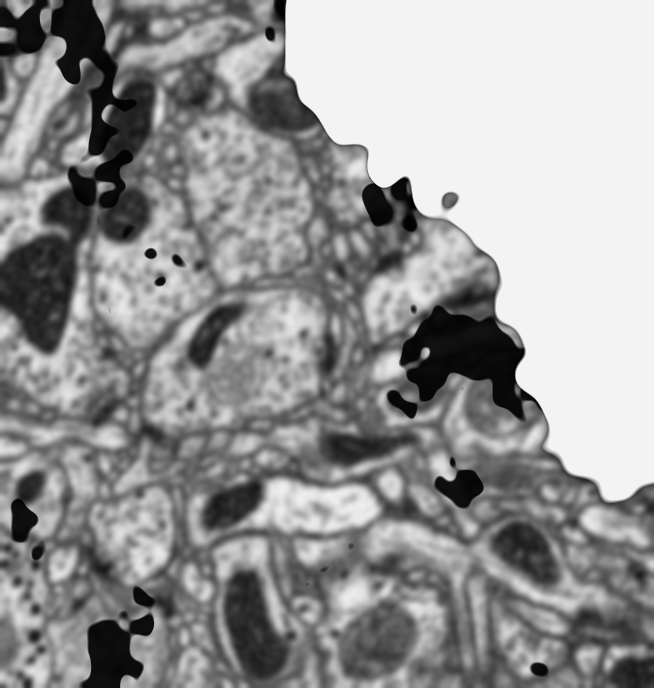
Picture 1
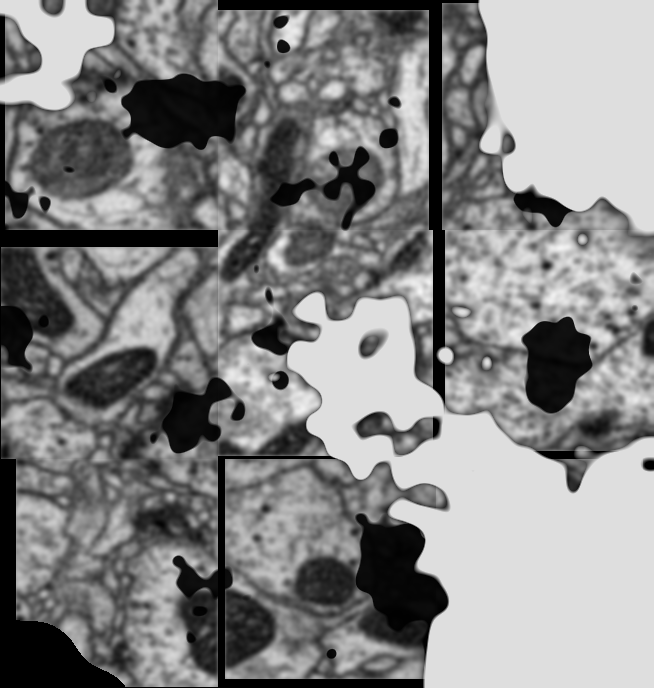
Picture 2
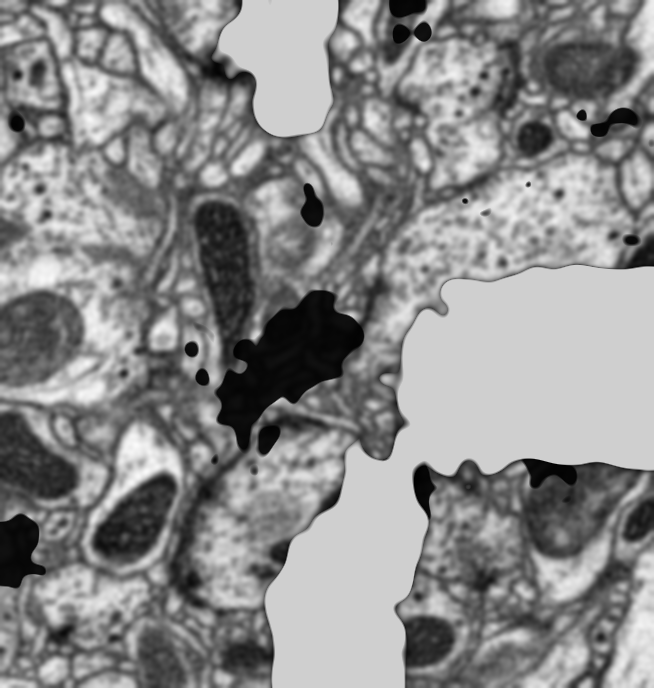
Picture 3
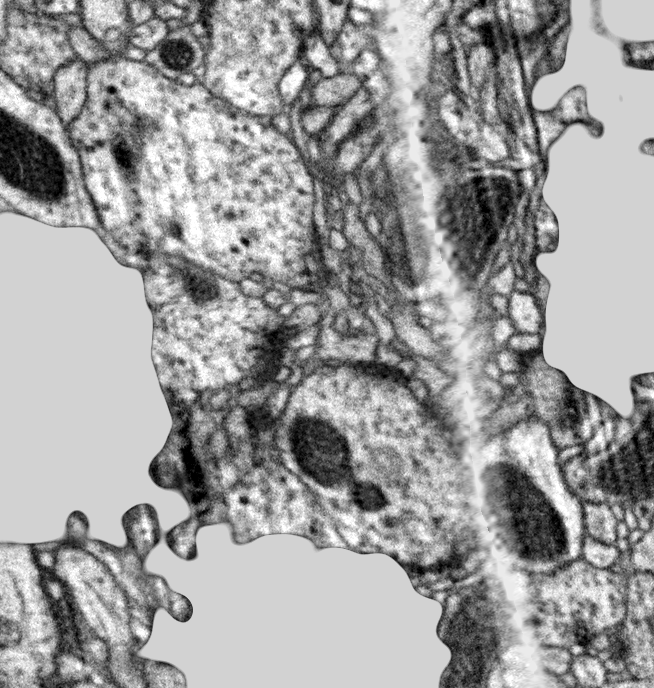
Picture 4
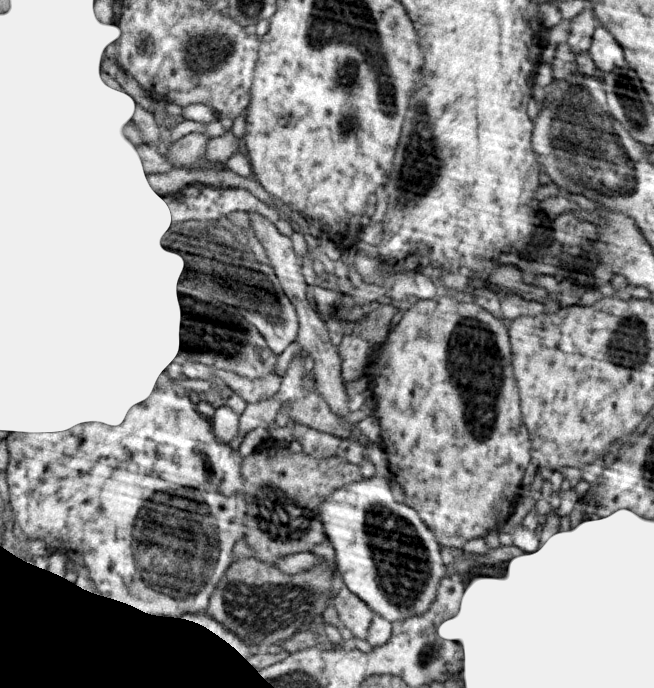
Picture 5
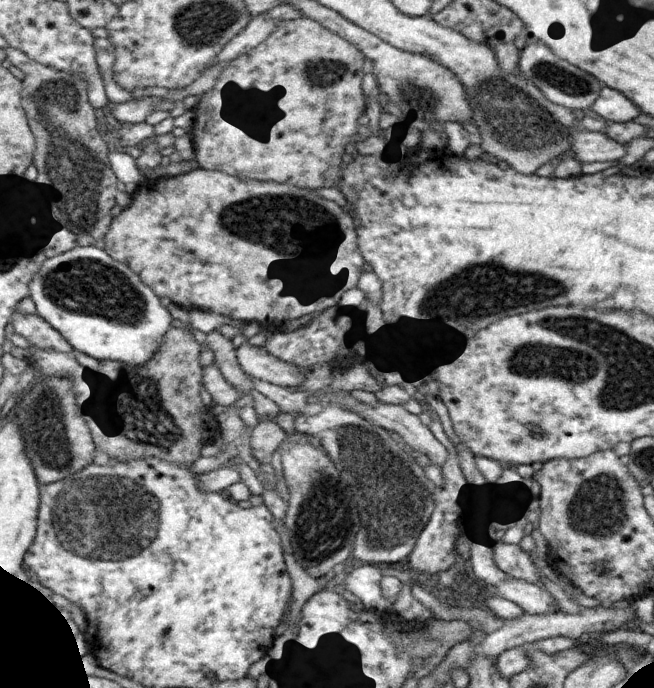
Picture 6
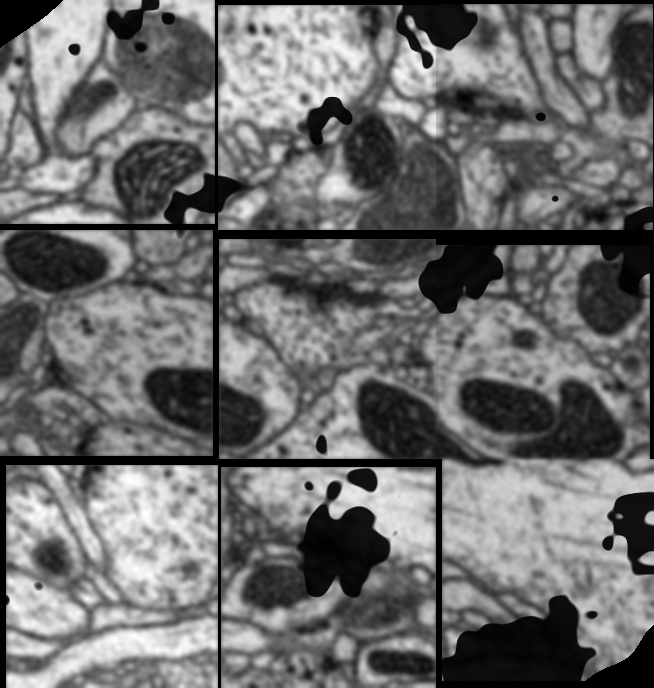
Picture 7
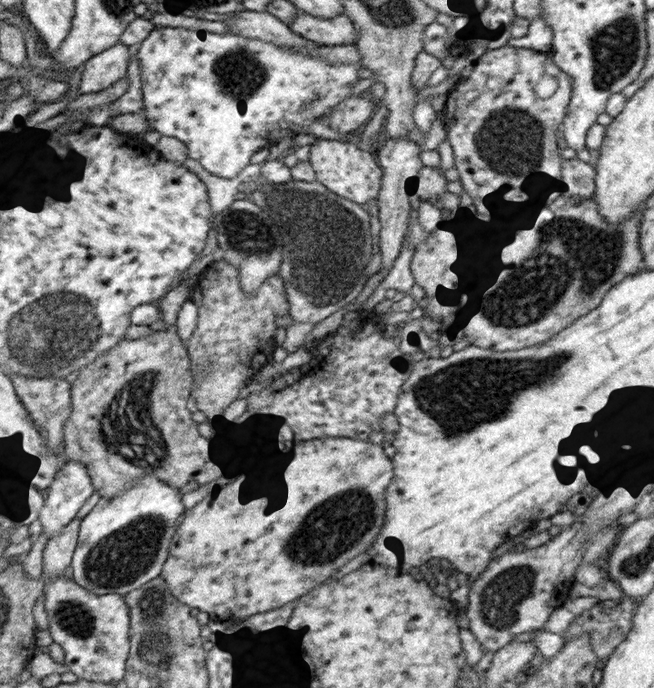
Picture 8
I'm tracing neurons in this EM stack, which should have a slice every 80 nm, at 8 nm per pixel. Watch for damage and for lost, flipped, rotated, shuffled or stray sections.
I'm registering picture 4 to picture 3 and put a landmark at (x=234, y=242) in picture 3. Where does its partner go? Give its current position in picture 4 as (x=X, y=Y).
(x=466, y=217)

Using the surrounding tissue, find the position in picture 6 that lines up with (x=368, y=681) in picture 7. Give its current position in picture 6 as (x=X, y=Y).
(x=541, y=46)

